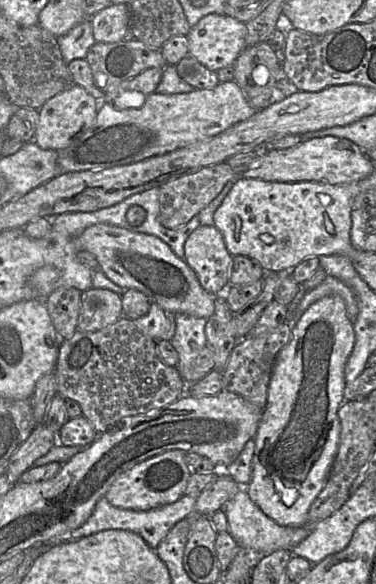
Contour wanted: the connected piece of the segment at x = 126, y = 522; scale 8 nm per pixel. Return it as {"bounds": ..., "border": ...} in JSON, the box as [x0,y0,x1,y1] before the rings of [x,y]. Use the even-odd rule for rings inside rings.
{"bounds":[70,495,197,550],"border":[[[183,495],[173,503],[165,504],[147,511],[136,511],[117,508],[111,505],[105,497],[102,497],[96,503],[94,511],[87,521],[82,526],[72,531],[70,536],[72,539],[80,539],[104,530],[127,530],[140,535],[148,546],[155,550],[177,522],[194,512],[196,498],[197,497],[191,495]]]}

